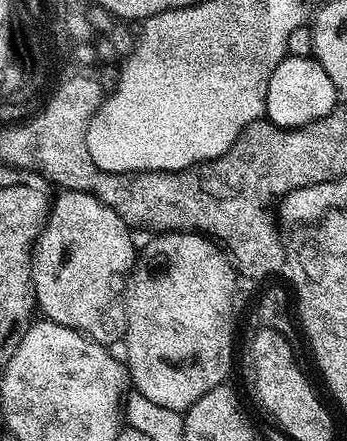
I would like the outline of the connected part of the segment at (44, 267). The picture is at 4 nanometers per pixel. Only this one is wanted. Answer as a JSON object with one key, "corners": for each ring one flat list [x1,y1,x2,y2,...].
{"corners":[[61,190,53,198,46,226,34,243,34,300,41,316,114,347,126,336,124,294,135,260,132,230,112,207,84,191]]}

